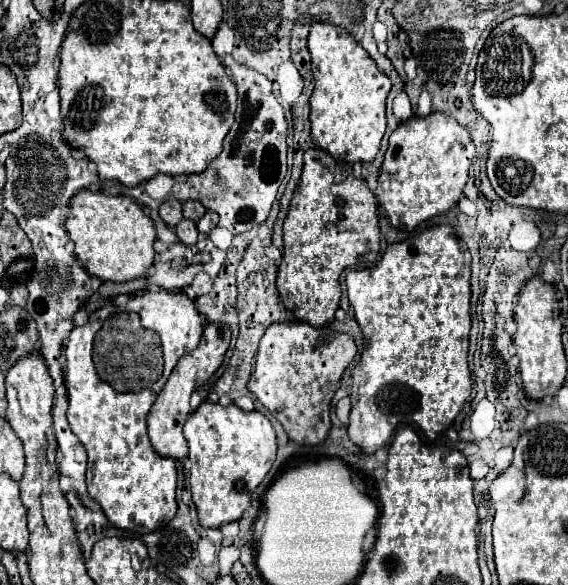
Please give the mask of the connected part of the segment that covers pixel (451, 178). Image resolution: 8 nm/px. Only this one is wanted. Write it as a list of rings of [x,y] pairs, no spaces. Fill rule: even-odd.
[[[432,112],[424,118],[412,116],[410,120],[402,122],[400,128],[396,128],[390,136],[390,146],[380,168],[378,186],[374,190],[392,226],[412,232],[424,220],[454,208],[468,180],[474,154],[476,150],[470,132],[452,116]]]

